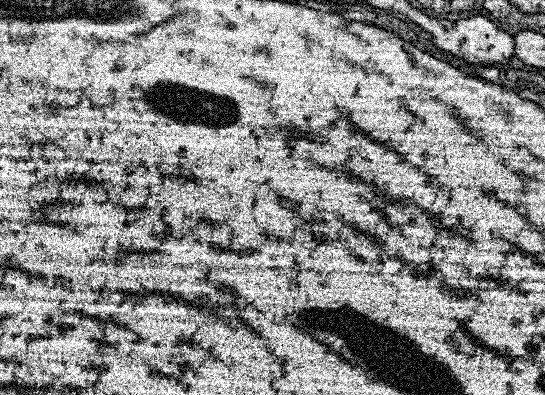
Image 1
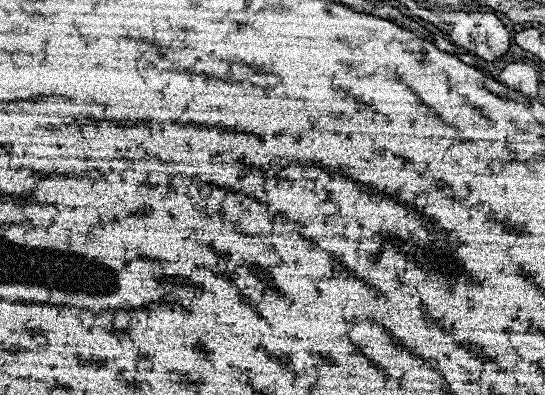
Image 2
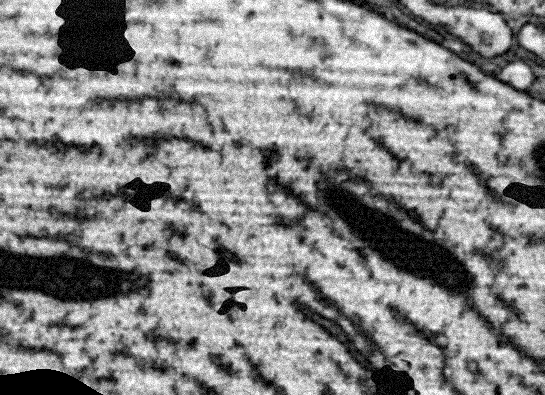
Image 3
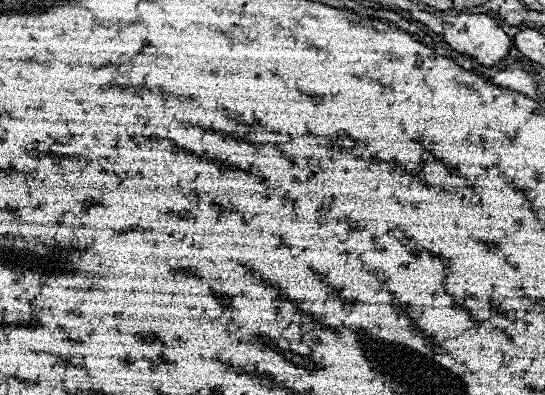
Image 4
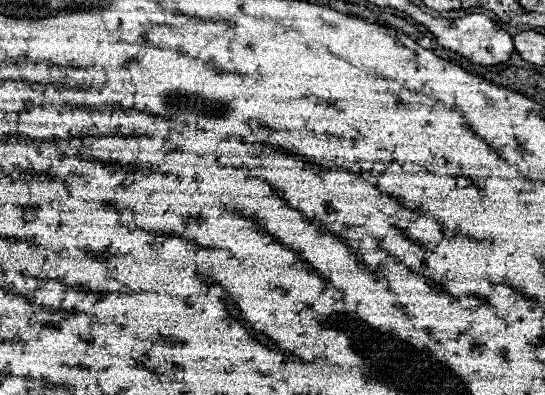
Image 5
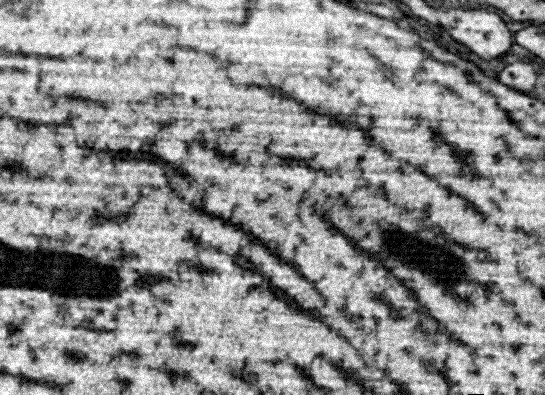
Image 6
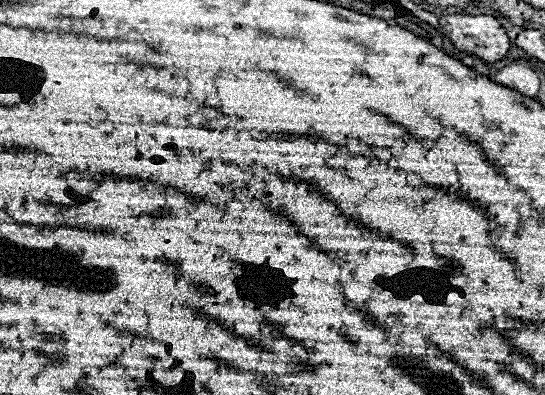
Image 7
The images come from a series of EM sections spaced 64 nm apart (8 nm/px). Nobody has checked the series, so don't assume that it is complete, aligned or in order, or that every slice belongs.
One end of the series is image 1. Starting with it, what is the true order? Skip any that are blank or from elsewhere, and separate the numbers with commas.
1, 5, 4, 7, 2, 6, 3

